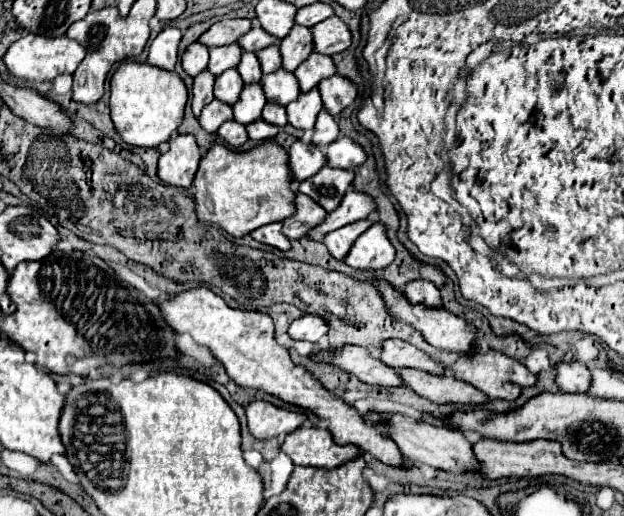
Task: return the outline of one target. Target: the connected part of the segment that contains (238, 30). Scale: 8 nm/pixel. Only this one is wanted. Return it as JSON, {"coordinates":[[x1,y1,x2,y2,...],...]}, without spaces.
{"coordinates":[[221,19,213,23,209,31,205,31,197,41,207,47,221,47,221,45,235,43,249,29,251,29,249,19]]}

